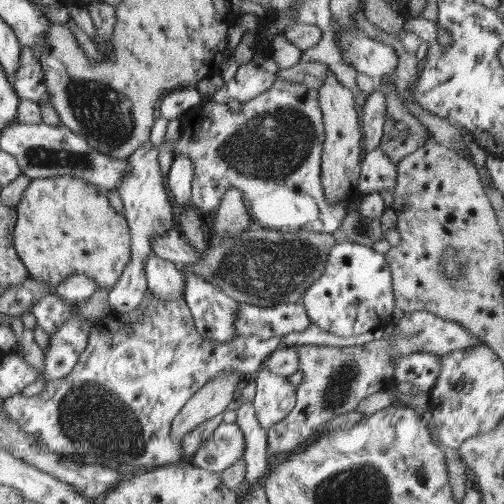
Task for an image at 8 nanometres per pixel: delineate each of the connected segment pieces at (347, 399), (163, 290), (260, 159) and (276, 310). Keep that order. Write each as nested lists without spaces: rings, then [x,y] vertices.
[[[428,311],[405,313],[395,323],[396,330],[390,338],[372,339],[362,346],[333,347],[328,343],[292,346],[298,351],[299,369],[303,378],[297,387],[297,402],[290,415],[280,423],[267,429],[267,453],[293,452],[300,445],[313,442],[324,434],[324,425],[338,415],[356,411],[362,399],[378,391],[384,391],[394,382],[396,357],[408,353],[448,352],[484,345],[482,339],[474,337],[460,323],[449,321]]]
[[[152,252],[146,257],[144,272],[147,276],[147,289],[160,299],[184,297],[184,288],[186,288],[184,274],[172,261]]]
[[[276,80],[272,83],[272,87],[267,91],[264,91],[261,95],[256,96],[252,100],[248,100],[242,104],[240,112],[232,112],[228,108],[227,102],[220,97],[215,100],[203,100],[196,107],[188,109],[186,113],[178,118],[182,125],[180,125],[180,137],[176,139],[174,143],[174,154],[180,154],[180,156],[188,156],[192,162],[194,162],[194,180],[191,186],[191,206],[197,208],[201,214],[208,215],[220,208],[220,202],[224,200],[224,196],[231,189],[238,190],[241,193],[244,204],[248,208],[248,214],[252,218],[252,223],[255,226],[262,227],[263,229],[272,229],[275,231],[297,231],[300,229],[306,229],[312,232],[319,233],[335,233],[338,234],[338,230],[343,224],[346,214],[348,214],[348,208],[352,204],[355,204],[357,200],[350,201],[338,201],[338,203],[330,203],[327,201],[327,196],[323,192],[323,186],[321,181],[321,160],[322,160],[322,146],[325,140],[323,114],[319,105],[319,94],[316,89],[308,88],[308,86],[302,83],[292,83],[288,80]]]
[[[301,302],[257,307],[238,303],[238,317],[234,319],[234,336],[257,336],[262,340],[302,332],[313,326]]]

